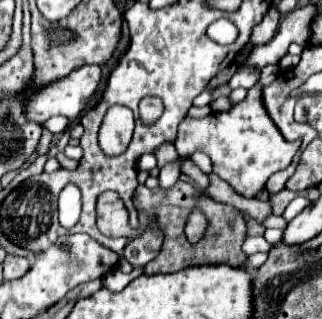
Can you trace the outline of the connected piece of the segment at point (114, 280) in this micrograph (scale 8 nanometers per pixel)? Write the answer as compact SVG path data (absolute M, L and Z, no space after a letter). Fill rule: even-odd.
M113 268L109 274L105 274L103 286L109 288L109 290L113 290L113 292L119 292L119 290L123 290L127 286L127 282L131 282L133 278L137 278L141 274L143 274L143 268L135 268L131 274L123 274L121 270Z

